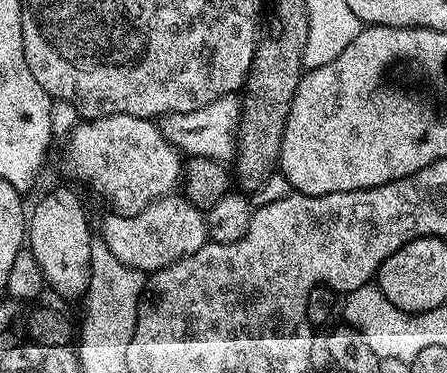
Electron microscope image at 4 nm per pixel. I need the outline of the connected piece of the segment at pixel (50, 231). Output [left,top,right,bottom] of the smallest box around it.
[26,190,92,299]

